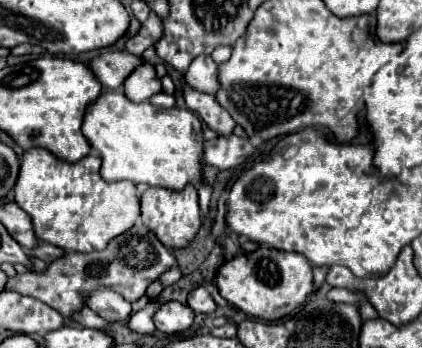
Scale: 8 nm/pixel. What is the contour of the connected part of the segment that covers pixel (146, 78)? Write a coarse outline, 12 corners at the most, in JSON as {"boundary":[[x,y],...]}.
{"boundary":[[142,64],[124,82],[132,102],[162,92],[152,64]]}

